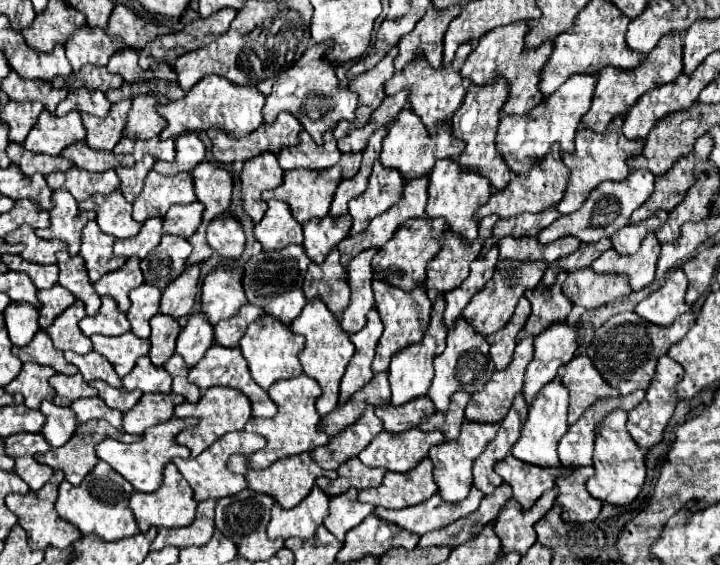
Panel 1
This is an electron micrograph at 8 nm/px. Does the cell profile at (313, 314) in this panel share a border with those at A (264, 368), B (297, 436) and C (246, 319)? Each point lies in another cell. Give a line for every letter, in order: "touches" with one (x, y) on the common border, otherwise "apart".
A: touches (302, 349)
B: touches (321, 391)
C: apart

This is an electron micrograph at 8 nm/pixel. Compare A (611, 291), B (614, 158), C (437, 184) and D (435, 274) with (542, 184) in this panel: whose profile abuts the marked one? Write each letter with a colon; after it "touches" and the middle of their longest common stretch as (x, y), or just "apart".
A: apart
B: touches (567, 180)
C: touches (481, 206)
D: touches (491, 214)

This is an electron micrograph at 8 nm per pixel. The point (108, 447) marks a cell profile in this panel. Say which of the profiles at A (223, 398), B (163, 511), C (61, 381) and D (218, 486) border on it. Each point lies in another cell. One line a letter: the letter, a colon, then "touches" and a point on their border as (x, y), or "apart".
A: touches (183, 430)
B: touches (159, 484)
C: apart
D: touches (180, 458)

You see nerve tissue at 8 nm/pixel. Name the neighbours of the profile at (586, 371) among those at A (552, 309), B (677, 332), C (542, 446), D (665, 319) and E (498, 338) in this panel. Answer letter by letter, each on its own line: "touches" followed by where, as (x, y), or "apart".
A: apart
B: touches (600, 373)
C: touches (569, 398)
D: apart
E: apart

